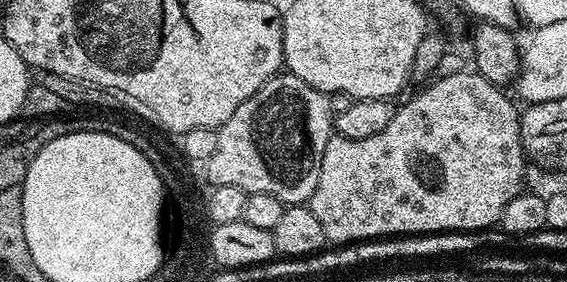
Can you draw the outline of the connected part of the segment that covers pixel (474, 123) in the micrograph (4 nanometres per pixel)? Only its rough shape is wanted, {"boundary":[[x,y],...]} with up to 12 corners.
{"boundary":[[479,72],[332,135],[310,207],[336,246],[499,225],[521,109]]}

